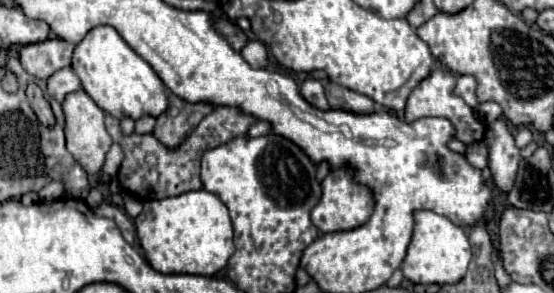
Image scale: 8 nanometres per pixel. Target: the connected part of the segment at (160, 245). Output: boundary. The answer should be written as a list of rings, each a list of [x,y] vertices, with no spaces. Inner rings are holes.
[[[206,189],[160,201],[146,201],[142,213],[136,217],[136,231],[146,261],[160,273],[216,275],[234,253],[234,231],[228,209]]]

